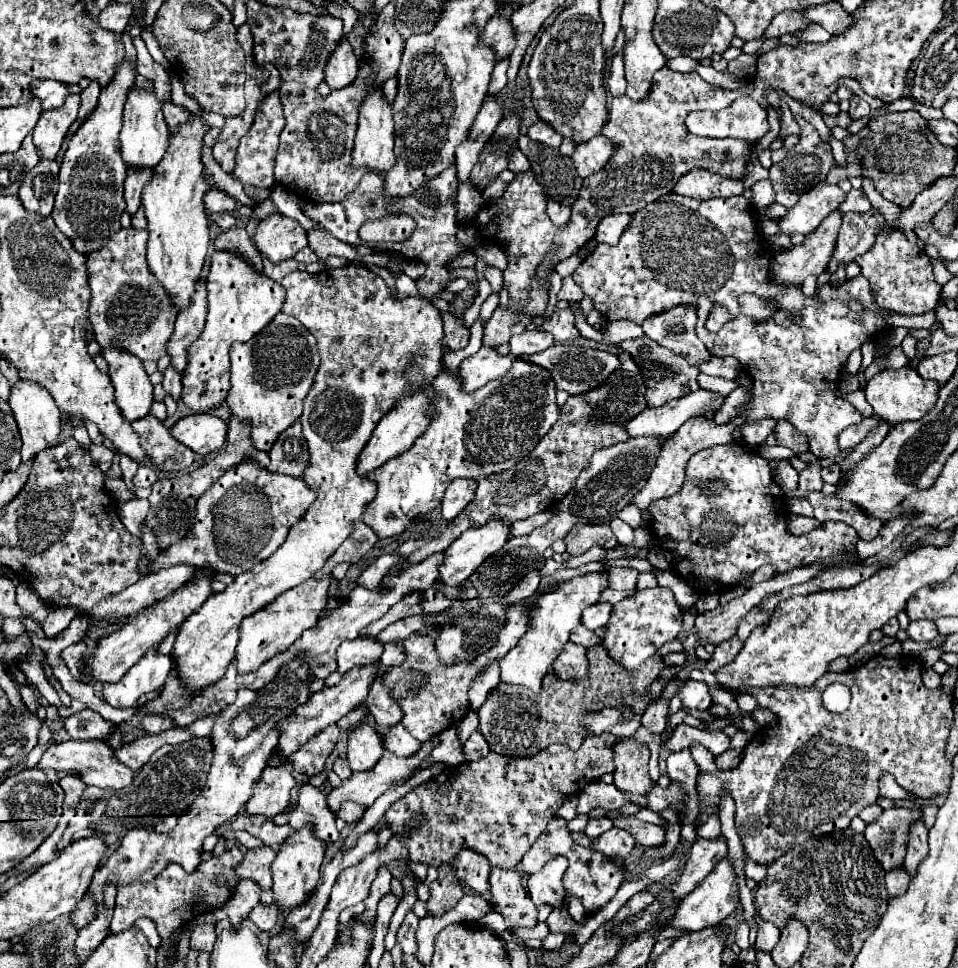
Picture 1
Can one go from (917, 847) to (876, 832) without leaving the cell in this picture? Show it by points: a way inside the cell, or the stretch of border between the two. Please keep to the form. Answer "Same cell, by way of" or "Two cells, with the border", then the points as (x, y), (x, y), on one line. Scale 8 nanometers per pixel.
Two cells, with the border (904, 865), (904, 858), (906, 855), (906, 844), (908, 841), (908, 834), (910, 833), (910, 826), (914, 824), (915, 821), (921, 820)

